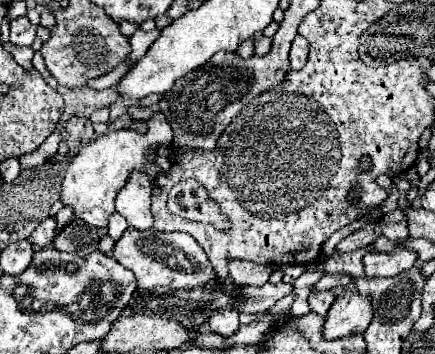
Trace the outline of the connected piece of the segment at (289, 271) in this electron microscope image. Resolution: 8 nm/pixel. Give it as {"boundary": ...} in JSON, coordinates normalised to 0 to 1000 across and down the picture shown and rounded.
{"boundary":[[[678,746],[653,749],[648,754],[653,774],[648,797],[674,799],[701,763],[701,751],[680,751]]]}

